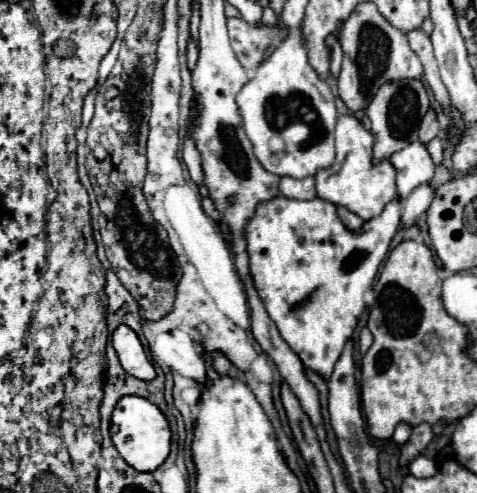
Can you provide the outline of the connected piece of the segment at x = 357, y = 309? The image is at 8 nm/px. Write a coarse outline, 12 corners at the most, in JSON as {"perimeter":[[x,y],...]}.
{"perimeter":[[283,195],[247,223],[249,269],[325,381],[399,225],[361,233]]}

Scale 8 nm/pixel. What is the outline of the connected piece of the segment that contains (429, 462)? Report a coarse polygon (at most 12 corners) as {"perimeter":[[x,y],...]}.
{"perimeter":[[421,455],[409,465],[415,477],[433,477],[437,463]]}

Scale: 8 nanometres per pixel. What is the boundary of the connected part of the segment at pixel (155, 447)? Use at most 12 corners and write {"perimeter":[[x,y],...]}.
{"perimeter":[[143,397],[117,403],[111,437],[137,471],[169,457],[169,421]]}

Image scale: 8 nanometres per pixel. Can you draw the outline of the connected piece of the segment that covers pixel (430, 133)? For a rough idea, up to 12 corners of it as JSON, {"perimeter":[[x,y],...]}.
{"perimeter":[[427,111],[419,127],[419,143],[439,133],[437,113]]}

